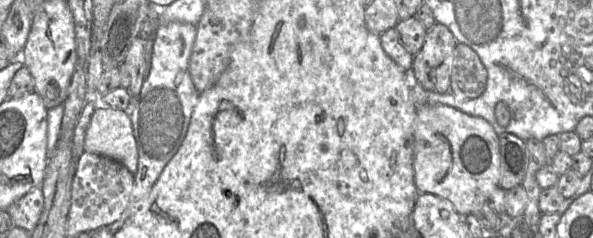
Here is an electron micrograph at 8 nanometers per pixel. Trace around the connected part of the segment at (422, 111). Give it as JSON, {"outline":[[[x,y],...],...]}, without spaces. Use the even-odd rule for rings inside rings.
{"outline":[[[426,104],[422,108],[416,110],[415,132],[412,145],[412,175],[414,184],[420,191],[424,193],[439,197],[440,199],[450,202],[456,212],[461,216],[472,214],[472,212],[474,212],[476,209],[479,209],[479,207],[486,204],[492,192],[497,187],[499,187],[499,181],[501,178],[501,153],[498,134],[494,130],[493,126],[485,119],[467,115],[460,110],[447,105]]]}

